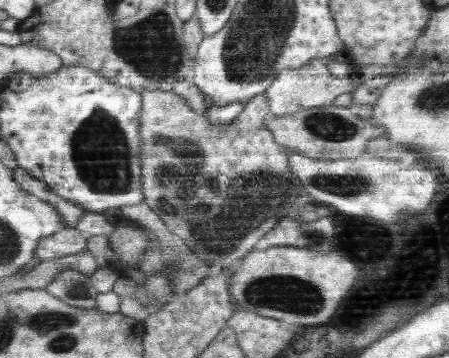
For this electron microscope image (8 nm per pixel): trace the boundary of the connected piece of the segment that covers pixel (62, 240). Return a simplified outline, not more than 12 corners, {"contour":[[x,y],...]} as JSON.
{"contour":[[68,227],[40,240],[36,257],[62,259],[88,251],[90,238]]}

